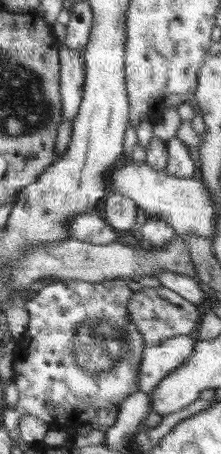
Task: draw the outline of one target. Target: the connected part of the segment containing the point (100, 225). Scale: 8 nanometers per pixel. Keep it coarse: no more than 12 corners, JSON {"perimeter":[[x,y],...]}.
{"perimeter":[[95,209],[68,224],[69,238],[114,242],[120,235]]}

